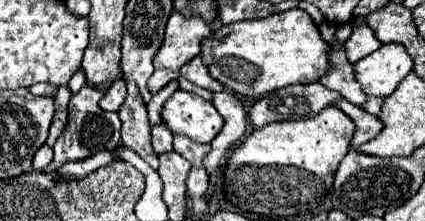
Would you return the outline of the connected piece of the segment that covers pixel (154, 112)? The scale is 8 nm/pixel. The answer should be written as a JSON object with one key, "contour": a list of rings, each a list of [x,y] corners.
{"contour":[[[175,80],[173,84],[165,86],[157,96],[153,96],[153,98],[149,100],[147,110],[149,110],[149,124],[151,124],[151,126],[155,126],[155,124],[161,122],[161,108],[163,108],[163,102],[165,102],[177,88],[179,88],[179,86],[177,86],[177,80]]]}

